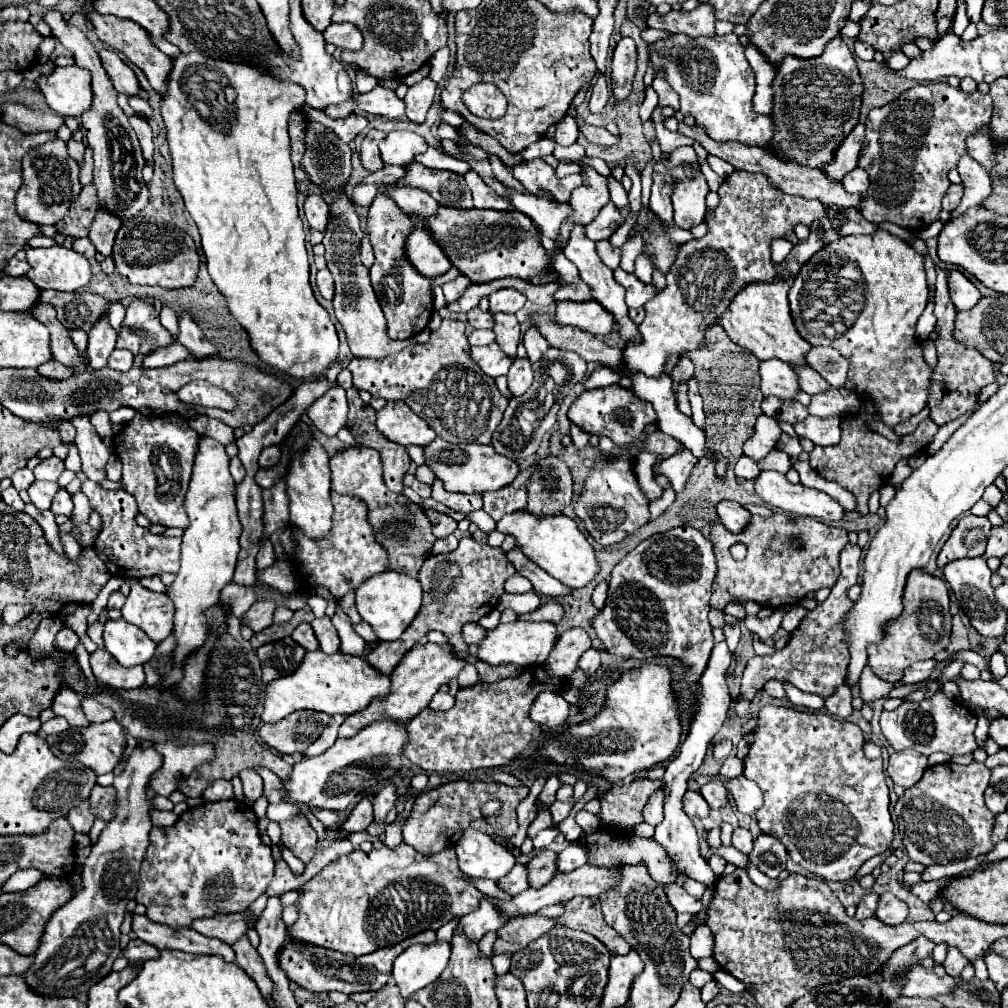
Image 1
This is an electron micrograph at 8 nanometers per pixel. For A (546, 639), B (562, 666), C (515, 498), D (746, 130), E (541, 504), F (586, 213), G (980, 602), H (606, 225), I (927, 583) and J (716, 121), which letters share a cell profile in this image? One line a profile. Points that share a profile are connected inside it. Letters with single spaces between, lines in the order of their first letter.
A
B
C
D J
E
F
G
H
I

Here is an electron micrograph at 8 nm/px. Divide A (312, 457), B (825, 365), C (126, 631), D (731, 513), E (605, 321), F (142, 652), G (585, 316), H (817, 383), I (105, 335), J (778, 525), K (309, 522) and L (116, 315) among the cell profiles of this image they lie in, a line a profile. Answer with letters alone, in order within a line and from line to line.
A K
B
C F
D
E G
H
I
J
L

